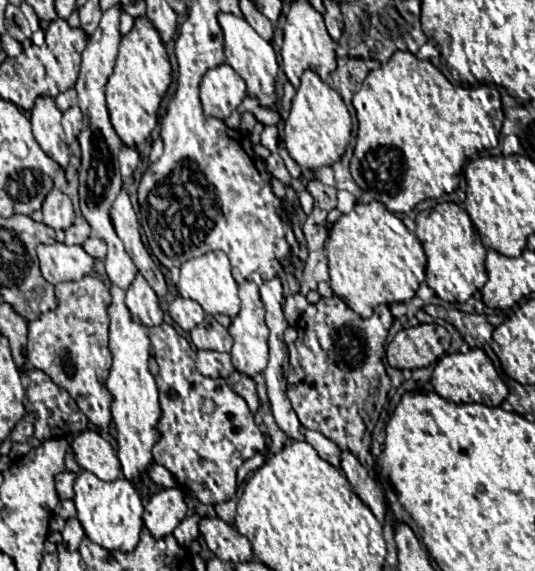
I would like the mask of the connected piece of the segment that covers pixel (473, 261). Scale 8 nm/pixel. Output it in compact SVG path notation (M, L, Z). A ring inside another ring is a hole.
M442 202L436 204L432 210L420 212L416 216L416 236L424 246L426 252L426 284L433 289L435 294L442 300L448 301L452 304L466 302L468 298L472 298L472 294L476 290L482 290L482 286L488 280L488 272L486 272L486 248L480 242L480 236L474 230L474 224L470 220L470 216L466 214L464 208L460 208L454 202Z

